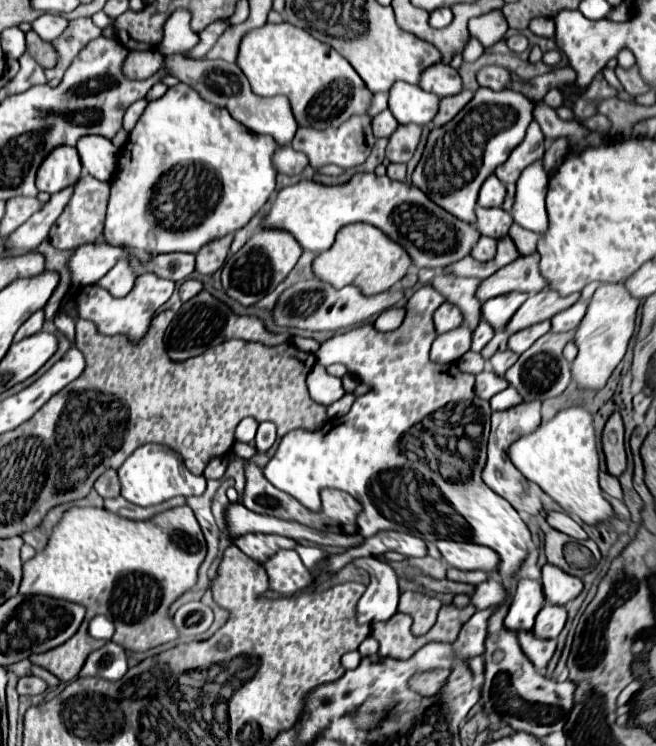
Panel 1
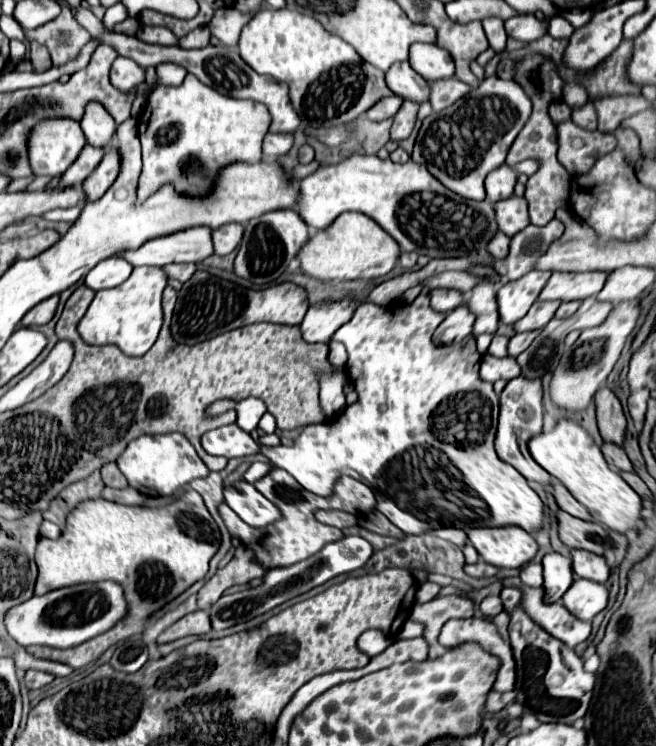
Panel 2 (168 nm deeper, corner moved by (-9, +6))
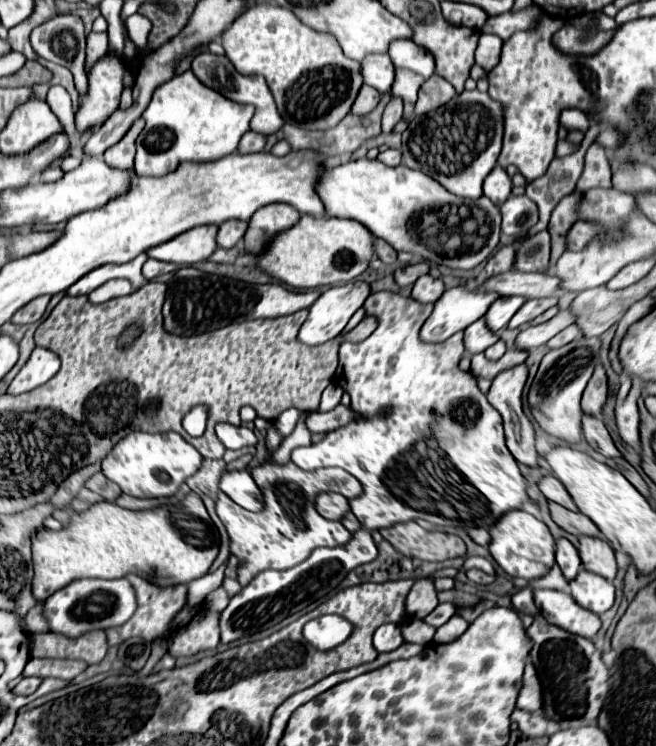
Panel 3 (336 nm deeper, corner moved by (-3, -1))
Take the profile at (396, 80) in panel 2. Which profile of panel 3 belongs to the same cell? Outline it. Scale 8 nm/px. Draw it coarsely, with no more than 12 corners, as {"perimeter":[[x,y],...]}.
{"perimeter":[[366,55],[360,63],[364,83],[380,93],[394,83],[388,55]]}

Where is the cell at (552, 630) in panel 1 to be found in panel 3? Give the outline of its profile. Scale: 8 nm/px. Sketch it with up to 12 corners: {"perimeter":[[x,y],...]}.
{"perimeter":[[586,569],[570,581],[582,607],[602,615],[614,585]]}

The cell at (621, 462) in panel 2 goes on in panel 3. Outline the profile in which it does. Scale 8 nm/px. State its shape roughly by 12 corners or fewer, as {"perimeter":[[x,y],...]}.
{"perimeter":[[582,413],[586,441],[604,457],[620,457],[598,417]]}

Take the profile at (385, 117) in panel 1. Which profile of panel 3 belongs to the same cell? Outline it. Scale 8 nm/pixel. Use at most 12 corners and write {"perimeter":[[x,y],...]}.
{"perimeter":[[368,85],[352,105],[356,115],[370,113],[378,105],[380,93]]}

